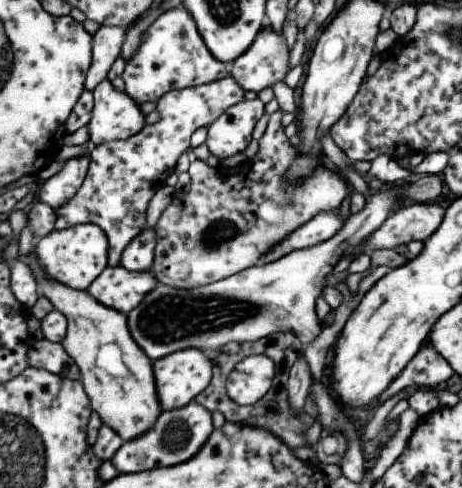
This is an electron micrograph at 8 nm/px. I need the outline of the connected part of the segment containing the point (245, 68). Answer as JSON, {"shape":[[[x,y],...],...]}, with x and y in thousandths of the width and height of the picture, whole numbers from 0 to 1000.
{"shape":[[[574,43],[548,90],[502,127],[498,154],[528,186],[558,193],[569,180],[617,162],[628,143],[626,117],[613,70],[600,70]]]}

